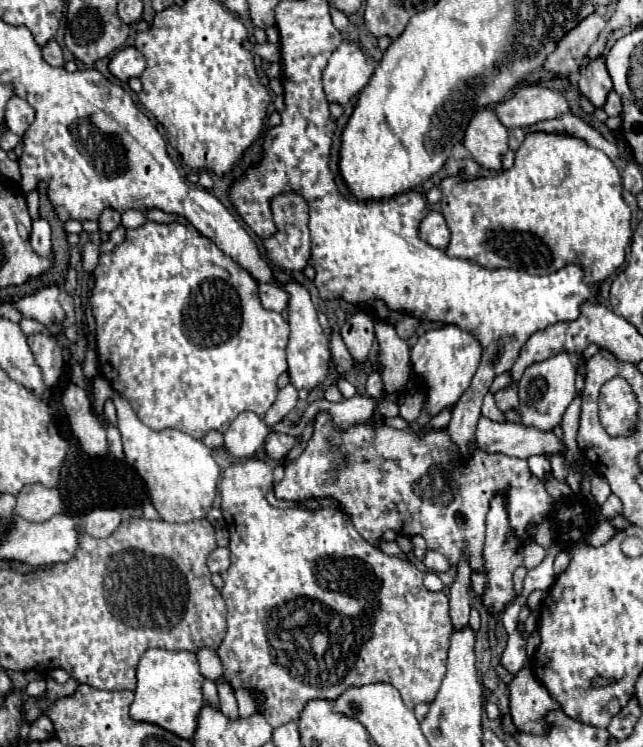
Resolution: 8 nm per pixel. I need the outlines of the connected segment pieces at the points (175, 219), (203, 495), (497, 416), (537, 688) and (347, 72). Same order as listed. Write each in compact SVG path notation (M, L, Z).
M159 209L147 211L145 215L147 215L149 221L155 221L155 223L181 223L181 225L191 225L183 215L169 215L169 213L163 213Z
M113 393L111 399L117 407L117 427L123 437L125 461L133 465L145 481L151 503L161 515L161 519L167 523L185 523L205 517L207 511L213 507L217 479L221 473L219 465L211 455L211 449L205 447L203 441L193 439L191 435L181 433L177 429L163 429L155 433L139 421L139 417L133 413L131 405L127 403L127 399L123 399L123 395Z
M489 391L487 395L485 395L485 399L483 399L483 415L485 417L489 417L489 419L495 419L495 421L505 421L505 417L503 417L503 413L499 411L499 407L497 407L497 403L495 403L495 397L493 397L493 393Z
M521 669L509 689L513 723L521 731L543 731L543 715L547 715L551 707L559 707L559 703L549 697L545 685L533 675L531 669Z
M343 41L331 55L323 71L323 87L329 101L341 105L357 95L375 71L375 61L353 41Z

